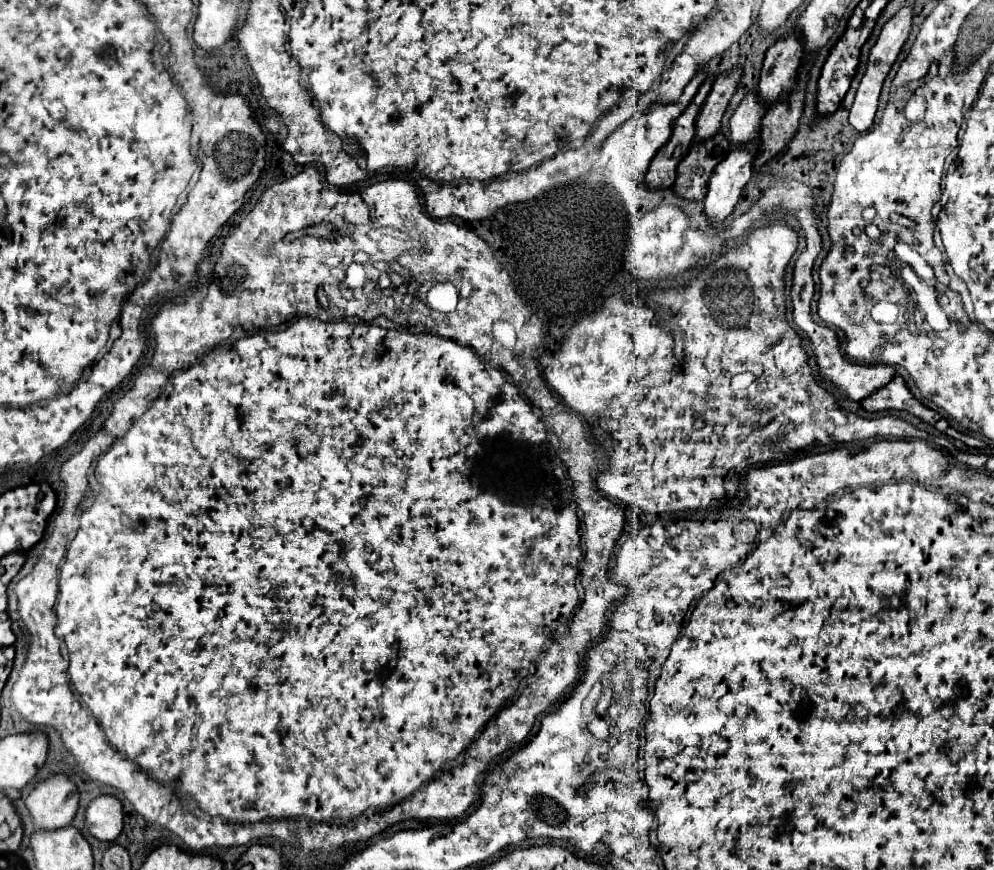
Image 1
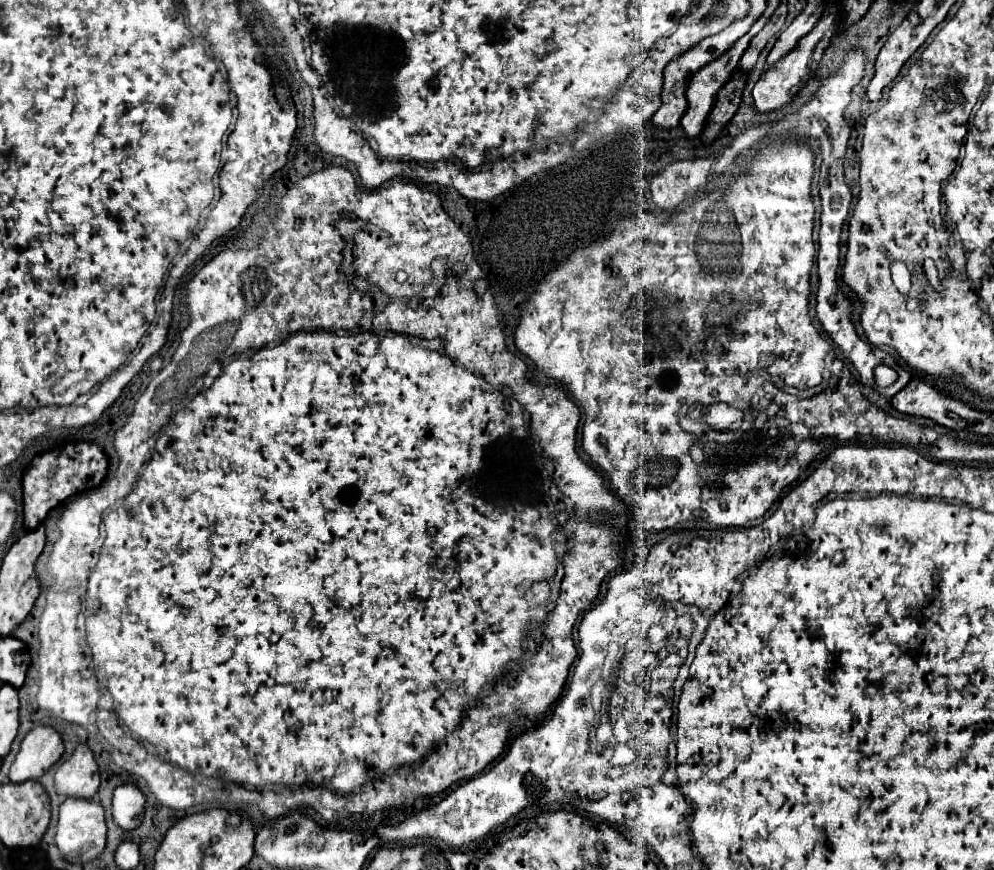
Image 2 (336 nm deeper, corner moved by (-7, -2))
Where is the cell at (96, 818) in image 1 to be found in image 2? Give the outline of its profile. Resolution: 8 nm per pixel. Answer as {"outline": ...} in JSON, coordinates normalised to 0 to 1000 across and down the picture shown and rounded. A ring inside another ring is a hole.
{"outline":[[[136,902],[118,905],[112,923],[114,944],[126,955],[138,953],[144,941],[144,925],[146,925],[146,916]]]}

